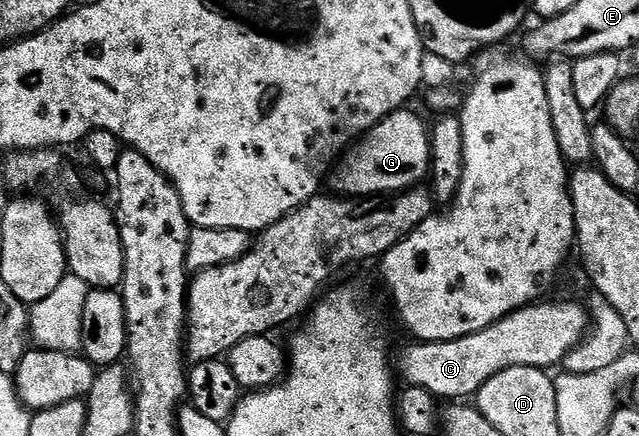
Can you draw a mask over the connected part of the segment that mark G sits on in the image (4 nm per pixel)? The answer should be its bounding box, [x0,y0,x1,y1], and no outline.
[333,108,431,200]

